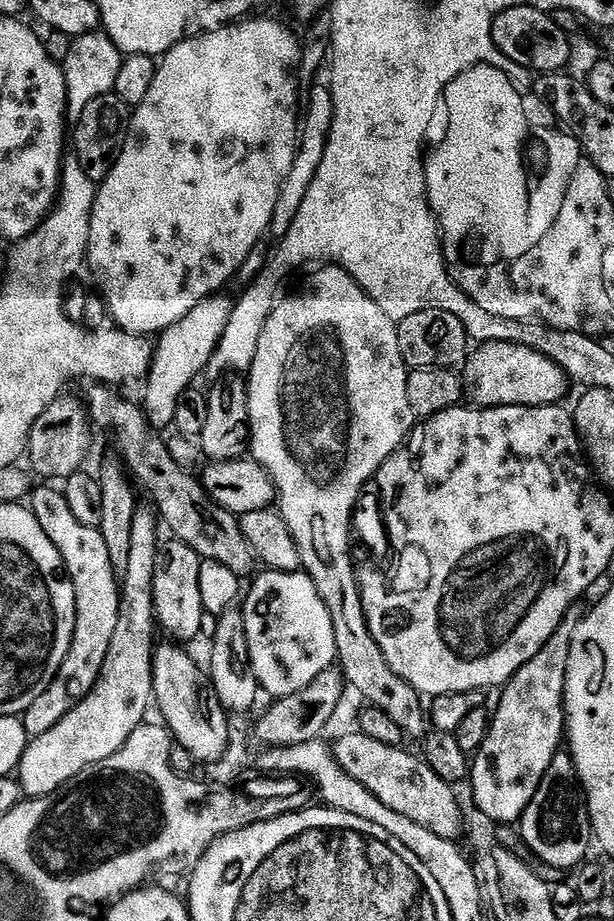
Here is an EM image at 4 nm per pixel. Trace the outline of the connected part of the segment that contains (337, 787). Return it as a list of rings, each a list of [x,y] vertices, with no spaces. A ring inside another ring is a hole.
[[[311,740],[309,744],[299,744],[293,748],[268,748],[263,755],[263,768],[269,774],[299,774],[301,777],[309,776],[314,783],[320,787],[320,792],[324,795],[323,803],[329,808],[337,808],[346,814],[354,814],[358,818],[366,818],[366,822],[374,822],[374,826],[382,826],[382,830],[387,830],[402,842],[402,846],[407,846],[418,858],[424,857],[424,832],[426,826],[418,826],[418,822],[410,822],[402,814],[390,810],[362,782],[354,782],[346,770],[336,761],[333,749],[324,745],[320,740]],[[301,772],[301,773],[300,773]],[[304,775],[304,776],[303,776]]]

